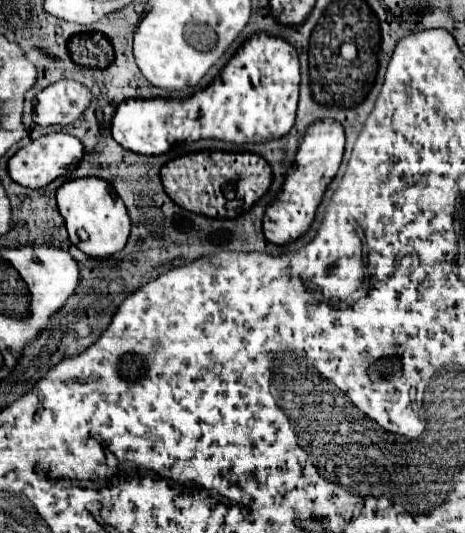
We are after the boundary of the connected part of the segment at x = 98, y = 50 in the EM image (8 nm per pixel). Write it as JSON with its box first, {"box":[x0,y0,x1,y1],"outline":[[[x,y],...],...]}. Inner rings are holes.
{"box":[67,32,113,68],"outline":[[[83,32],[67,42],[69,56],[75,64],[87,68],[107,68],[113,60],[113,46],[105,34]]]}

